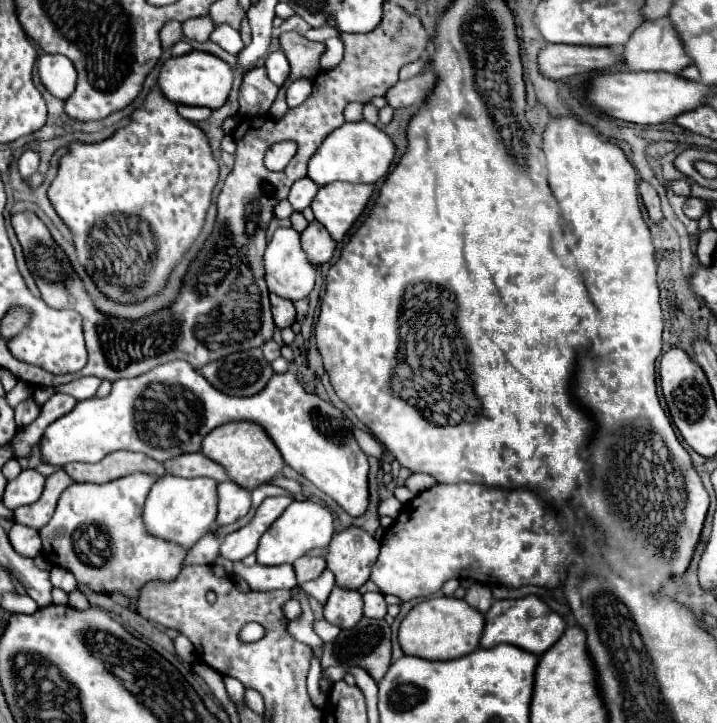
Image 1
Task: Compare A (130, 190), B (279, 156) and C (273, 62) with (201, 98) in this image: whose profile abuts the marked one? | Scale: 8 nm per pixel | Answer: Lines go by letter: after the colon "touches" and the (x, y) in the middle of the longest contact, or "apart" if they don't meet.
A: touches (165, 96)
B: apart
C: apart

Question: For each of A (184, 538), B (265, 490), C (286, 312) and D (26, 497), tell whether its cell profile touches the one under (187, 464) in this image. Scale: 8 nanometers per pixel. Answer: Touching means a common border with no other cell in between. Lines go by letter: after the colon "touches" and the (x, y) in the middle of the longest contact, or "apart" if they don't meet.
A: touches (194, 477)
B: apart
C: apart
D: apart

